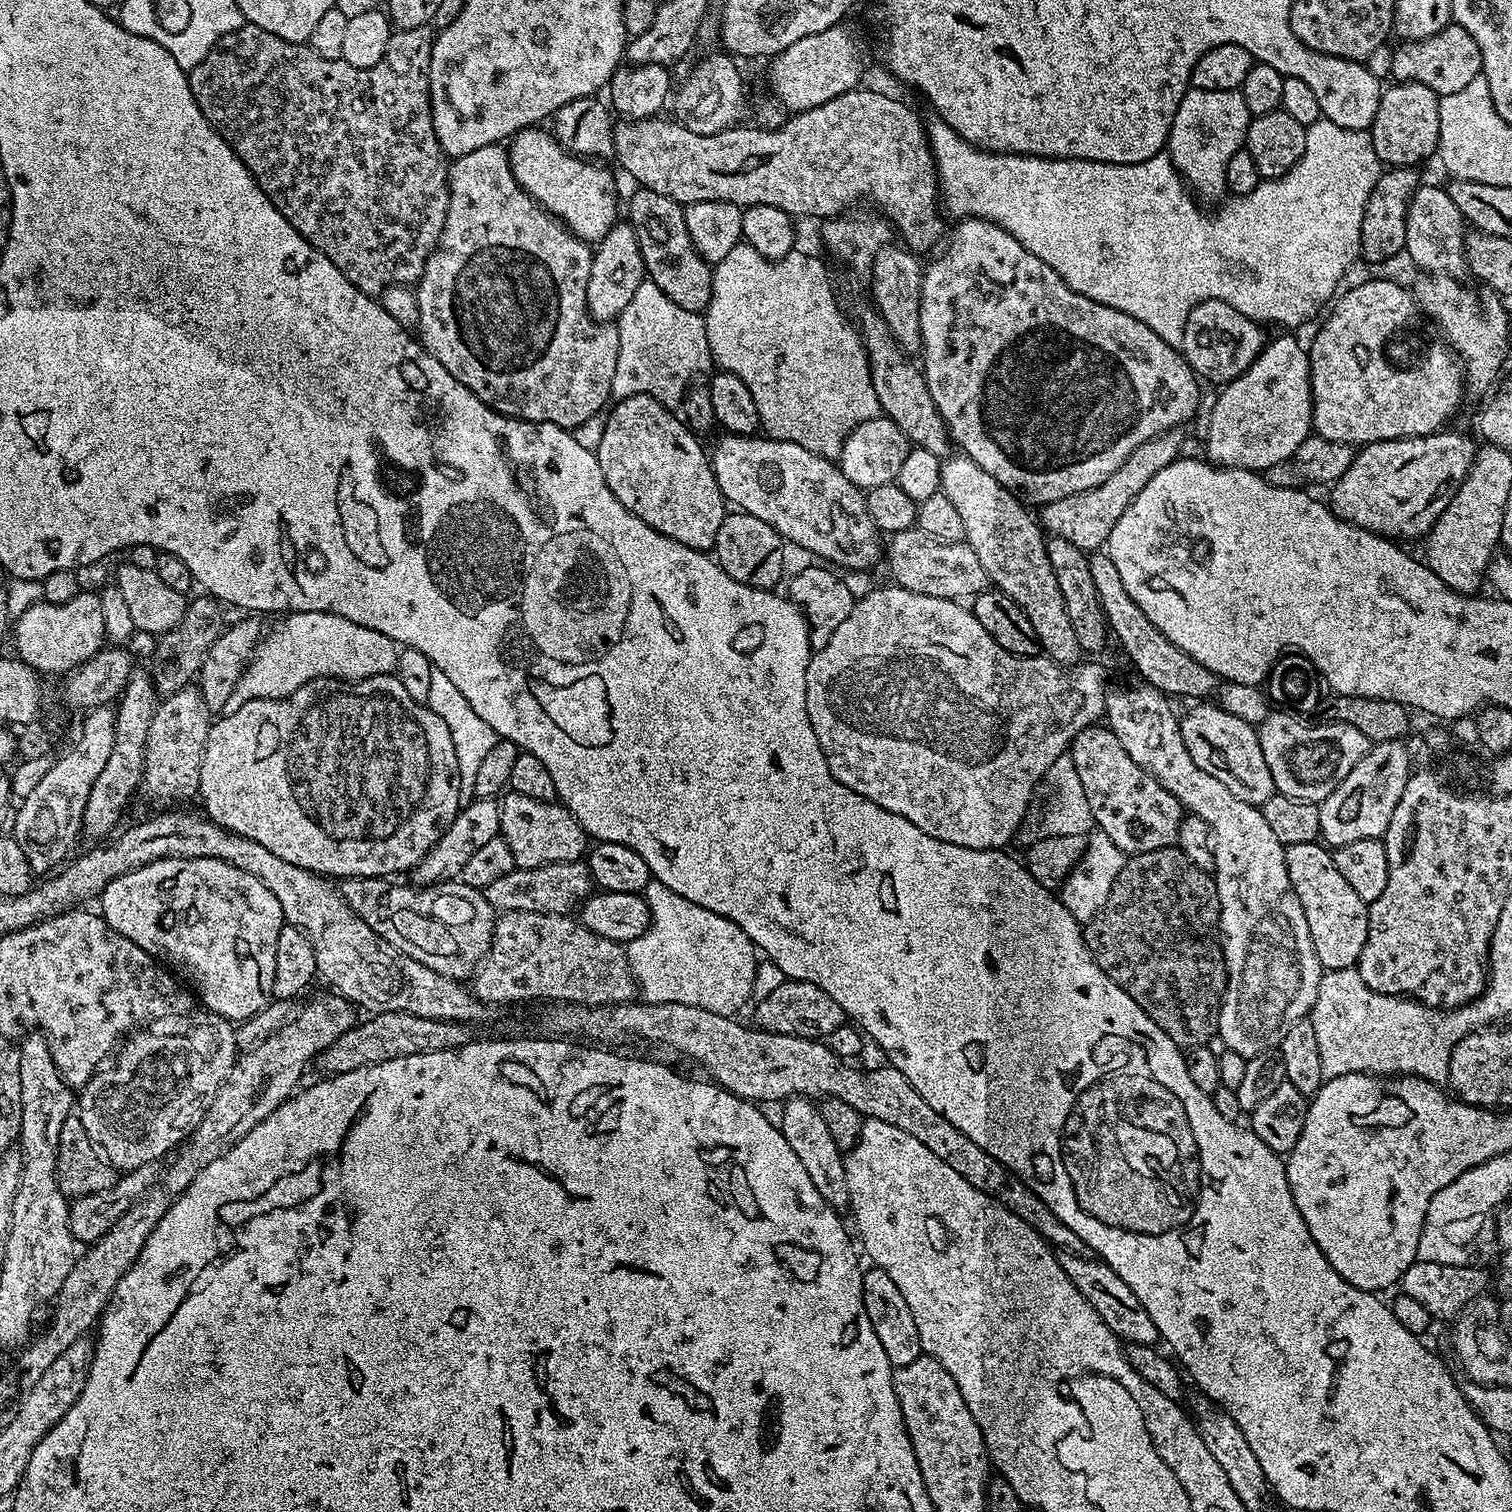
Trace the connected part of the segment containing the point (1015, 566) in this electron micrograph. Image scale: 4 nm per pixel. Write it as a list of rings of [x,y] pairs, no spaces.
[[[963,454],[949,455],[941,463],[939,491],[954,502],[955,509],[962,516],[964,540],[972,547],[974,554],[978,554],[978,562],[982,562],[982,570],[986,570],[989,581],[999,591],[1005,592],[1019,606],[1022,614],[1026,614],[1026,618],[1030,618],[1030,626],[1034,626],[1034,634],[1038,634],[1043,655],[1061,666],[1075,665],[1081,659],[1082,641],[1075,624],[1070,622],[1070,614],[1066,614],[1066,602],[1062,598],[1062,590],[1058,590],[1058,578],[1054,578],[1054,570],[1050,566],[1046,536],[1033,513],[1031,516],[1027,512],[1029,509],[1015,494],[1005,490],[994,477],[986,474],[986,470],[982,470],[982,466]]]

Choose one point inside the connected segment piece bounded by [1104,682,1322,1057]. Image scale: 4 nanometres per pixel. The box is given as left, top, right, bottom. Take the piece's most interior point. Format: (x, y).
(1273, 973)

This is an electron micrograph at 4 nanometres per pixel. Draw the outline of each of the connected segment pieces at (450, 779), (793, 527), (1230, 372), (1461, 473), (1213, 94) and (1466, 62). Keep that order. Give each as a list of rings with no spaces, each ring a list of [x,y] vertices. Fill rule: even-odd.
[[[311,680],[286,698],[251,700],[217,720],[220,721],[217,724],[215,721],[209,727],[208,745],[204,747],[204,757],[200,763],[198,800],[204,803],[203,815],[226,830],[258,842],[258,846],[266,846],[266,850],[282,858],[282,862],[290,862],[307,872],[315,872],[325,878],[392,878],[395,872],[407,873],[432,849],[434,842],[442,838],[442,834],[454,822],[457,812],[461,811],[462,785],[450,730],[446,722],[442,722],[442,718],[428,708],[427,703],[410,698],[401,681],[396,684],[367,684],[365,680],[360,680],[360,690],[354,690],[347,680]]]
[[[721,437],[710,448],[712,473],[733,509],[762,518],[789,545],[797,544],[837,569],[868,568],[881,559],[882,533],[866,510],[865,493],[846,478],[839,463],[785,440]]]
[[[1207,300],[1194,306],[1188,316],[1182,355],[1197,377],[1223,386],[1241,376],[1256,361],[1266,343],[1264,332],[1265,329],[1256,321],[1238,314],[1234,306],[1221,300]]]
[[[1448,431],[1363,445],[1353,455],[1346,474],[1331,485],[1332,513],[1385,538],[1395,537],[1395,532],[1427,537],[1442,510],[1450,506],[1450,498],[1458,494],[1458,486],[1462,486],[1478,451],[1470,437]]]
[[[1189,87],[1185,92],[1178,114],[1174,114],[1174,122],[1170,126],[1166,154],[1172,159],[1185,185],[1201,201],[1219,201],[1219,196],[1228,192],[1226,166],[1230,158],[1245,147],[1249,119],[1246,102],[1238,90],[1227,92]]]
[[[1454,22],[1430,38],[1409,40],[1399,46],[1401,48],[1397,47],[1392,53],[1392,76],[1400,82],[1430,86],[1430,90],[1434,90],[1439,97],[1463,90],[1469,82],[1474,82],[1476,76],[1481,75],[1480,51],[1474,38],[1470,38],[1470,34]]]

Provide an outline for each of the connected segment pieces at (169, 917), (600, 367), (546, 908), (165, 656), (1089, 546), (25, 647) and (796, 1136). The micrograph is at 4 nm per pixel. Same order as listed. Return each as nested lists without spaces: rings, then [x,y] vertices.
[[[168,857],[166,860],[150,862],[141,868],[135,868],[132,872],[122,874],[118,878],[111,880],[99,894],[98,897],[99,915],[118,934],[130,938],[142,950],[146,950],[154,958],[159,957],[161,961],[167,962],[173,969],[181,968],[184,976],[196,987],[196,992],[200,995],[200,1000],[209,1008],[209,1013],[223,1017],[224,1020],[233,1022],[243,1022],[251,1018],[267,1006],[273,999],[272,987],[274,986],[274,946],[278,946],[278,934],[285,928],[286,921],[282,914],[282,906],[278,906],[278,898],[270,894],[270,890],[254,874],[246,874],[246,870],[238,870],[233,864],[227,864],[214,858],[174,858]]]
[[[503,143],[481,146],[471,154],[462,154],[451,161],[448,170],[448,192],[450,202],[446,210],[446,226],[440,235],[440,242],[430,254],[424,272],[420,275],[414,291],[418,298],[418,339],[429,354],[438,358],[450,374],[462,386],[466,386],[487,408],[493,408],[514,420],[527,420],[534,424],[553,424],[565,430],[574,430],[586,418],[601,411],[609,403],[611,382],[618,361],[619,330],[612,322],[593,320],[588,313],[586,282],[590,282],[590,266],[593,249],[583,240],[576,239],[555,216],[547,212],[540,203],[532,199],[514,178],[508,161],[508,149]]]
[[[583,859],[554,862],[537,868],[516,868],[503,878],[497,878],[483,888],[486,902],[501,912],[555,912],[568,914],[593,895],[594,885],[587,863]]]
[[[200,594],[200,597],[189,599],[188,610],[182,622],[174,626],[174,630],[163,633],[152,652],[152,668],[150,675],[152,684],[156,687],[157,697],[173,696],[180,688],[187,688],[199,677],[200,667],[214,642],[224,633],[226,619],[224,620],[225,609],[219,600],[207,595]]]
[[[1183,427],[1171,428],[1150,442],[1142,442],[1142,446],[1138,446],[1134,454],[1130,454],[1130,458],[1126,458],[1126,462],[1122,462],[1122,466],[1118,466],[1110,478],[1106,478],[1106,482],[1090,490],[1075,492],[1070,498],[1058,498],[1058,502],[1043,505],[1039,509],[1040,516],[1038,512],[1043,531],[1058,538],[1066,538],[1066,542],[1072,542],[1074,546],[1085,550],[1096,550],[1107,545],[1110,530],[1114,530],[1118,518],[1126,514],[1126,506],[1138,498],[1146,482],[1150,482],[1158,470],[1166,470],[1166,466],[1170,466],[1170,462],[1177,460],[1183,453],[1180,451],[1184,448],[1184,431]]]
[[[82,590],[66,603],[39,600],[15,617],[14,640],[15,636],[19,659],[25,660],[41,675],[65,675],[96,655],[105,643],[105,622],[99,595],[92,590]]]
[[[789,1096],[783,1101],[778,1119],[780,1132],[790,1142],[790,1150],[798,1157],[798,1162],[806,1166],[806,1174],[810,1174],[810,1182],[814,1182],[814,1190],[826,1198],[831,1208],[844,1210],[849,1207],[848,1191],[846,1190],[846,1170],[844,1169],[845,1153],[834,1142],[830,1130],[823,1120],[819,1107],[809,1097]]]

